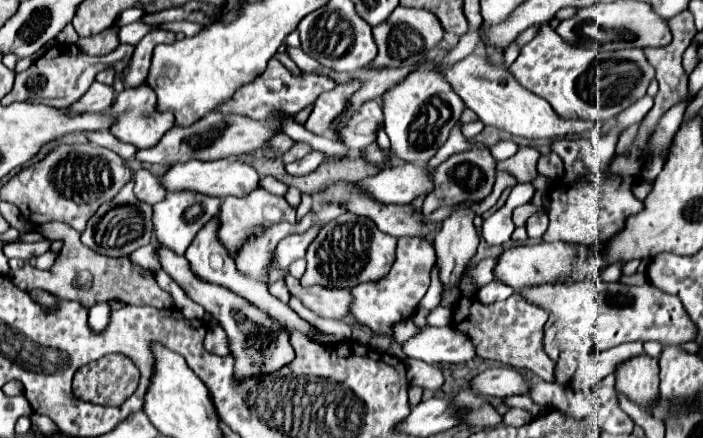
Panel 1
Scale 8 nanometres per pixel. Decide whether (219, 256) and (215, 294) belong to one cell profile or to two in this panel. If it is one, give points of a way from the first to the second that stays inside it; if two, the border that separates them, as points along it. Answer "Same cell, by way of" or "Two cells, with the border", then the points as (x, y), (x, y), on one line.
Two cells, with the border (184, 255), (190, 263), (192, 272), (195, 272), (200, 278), (229, 288), (232, 292), (243, 296), (247, 301), (250, 301), (253, 305), (267, 313)

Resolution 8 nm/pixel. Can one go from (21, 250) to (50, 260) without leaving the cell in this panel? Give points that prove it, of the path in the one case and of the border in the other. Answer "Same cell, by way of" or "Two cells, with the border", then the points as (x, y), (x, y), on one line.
Two cells, with the border (27, 261), (31, 260), (33, 257), (41, 256), (41, 253), (44, 253), (49, 249)

